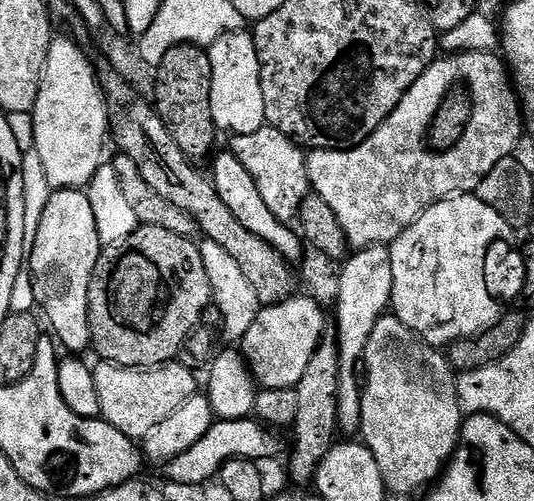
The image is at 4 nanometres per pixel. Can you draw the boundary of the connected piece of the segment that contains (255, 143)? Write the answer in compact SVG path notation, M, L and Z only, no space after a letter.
M268 125L255 129L255 133L234 135L228 141L228 150L239 157L239 162L247 168L247 173L255 177L255 185L259 185L259 193L263 193L267 209L271 209L279 221L292 224L301 214L303 201L311 193L306 152L292 139L279 133L279 129Z

